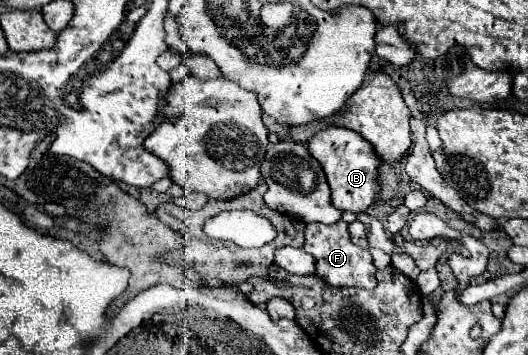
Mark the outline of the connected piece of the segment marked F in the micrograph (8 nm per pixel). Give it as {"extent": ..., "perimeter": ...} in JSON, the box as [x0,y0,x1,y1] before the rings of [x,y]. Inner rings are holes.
{"extent":[302,221,376,289],"perimeter":[[[338,221],[334,225],[308,223],[302,249],[316,259],[316,275],[324,277],[324,281],[328,281],[328,285],[332,285],[332,287],[366,287],[366,289],[376,287],[376,277],[374,277],[376,269],[372,265],[372,255],[350,241],[348,225],[344,221]]]}

